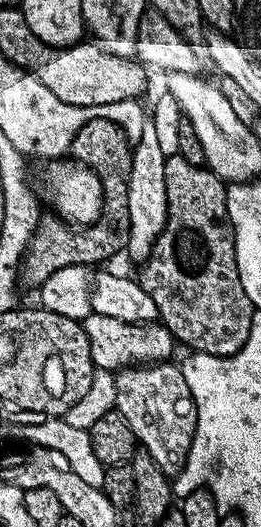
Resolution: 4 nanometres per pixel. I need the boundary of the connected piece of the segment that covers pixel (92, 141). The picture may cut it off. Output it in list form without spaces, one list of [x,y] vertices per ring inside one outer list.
[[[110,119],[89,120],[72,140],[68,154],[73,161],[82,162],[89,170],[96,172],[102,182],[102,214],[93,226],[75,228],[53,213],[43,213],[38,219],[38,227],[26,249],[26,255],[22,258],[20,282],[23,287],[41,288],[44,280],[48,280],[52,272],[60,272],[60,268],[97,267],[97,262],[106,262],[118,253],[121,255],[130,238],[128,180],[134,152],[126,130]]]

